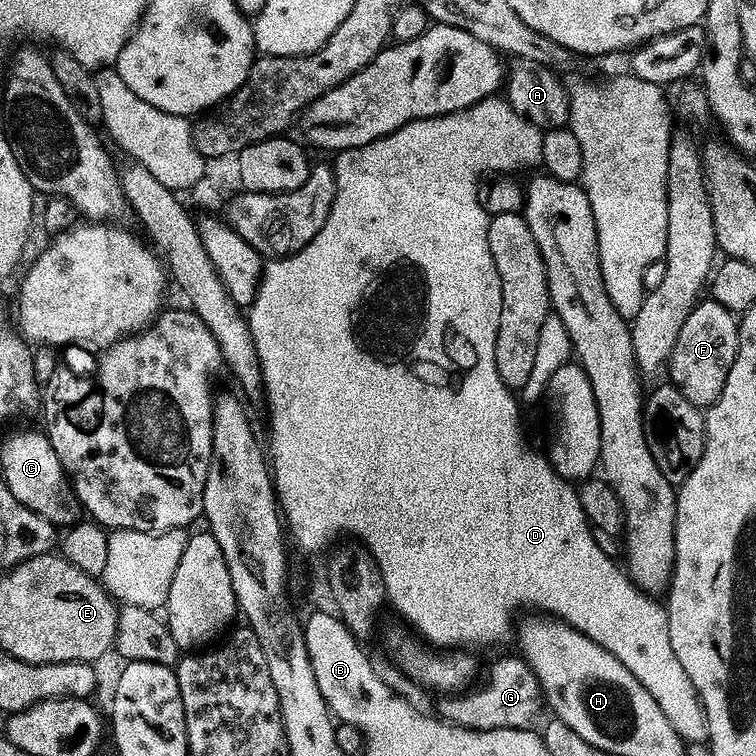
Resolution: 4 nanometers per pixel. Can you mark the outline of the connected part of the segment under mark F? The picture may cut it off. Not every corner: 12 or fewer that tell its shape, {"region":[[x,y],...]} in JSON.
{"region":[[693,305],[666,365],[671,383],[711,408],[739,345],[737,313]]}

